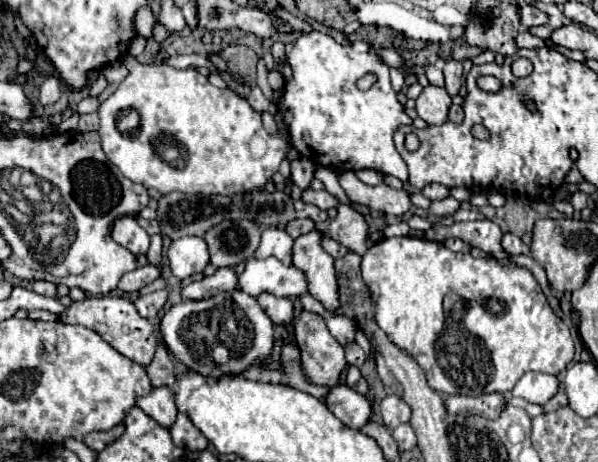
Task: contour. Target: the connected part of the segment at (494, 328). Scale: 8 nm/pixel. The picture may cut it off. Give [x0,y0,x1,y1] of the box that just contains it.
[361,236,573,396]

